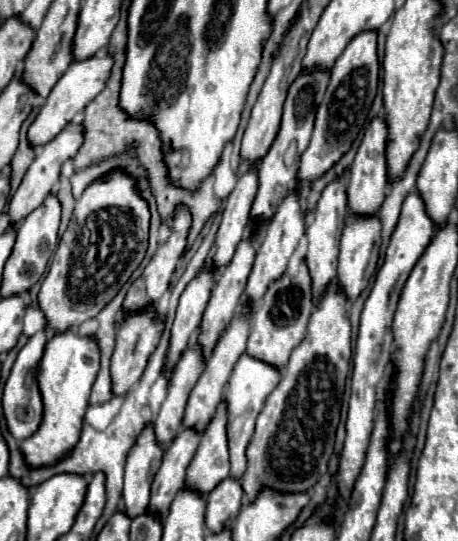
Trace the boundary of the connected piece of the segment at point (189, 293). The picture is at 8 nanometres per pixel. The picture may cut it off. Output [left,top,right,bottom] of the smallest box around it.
[164,266,214,378]

